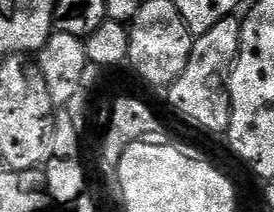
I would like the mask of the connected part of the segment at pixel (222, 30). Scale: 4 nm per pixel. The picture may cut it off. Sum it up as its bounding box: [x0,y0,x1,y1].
[169,16,242,134]

